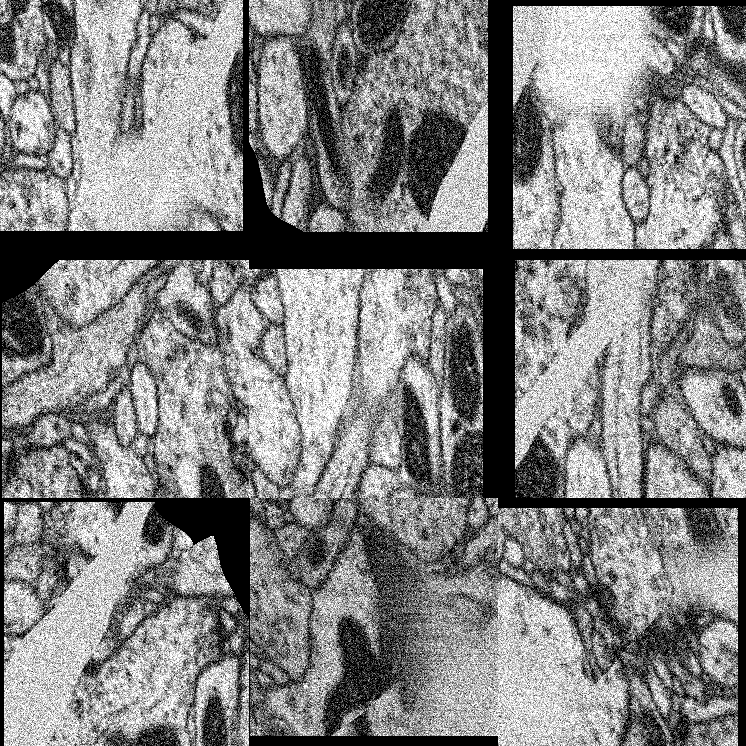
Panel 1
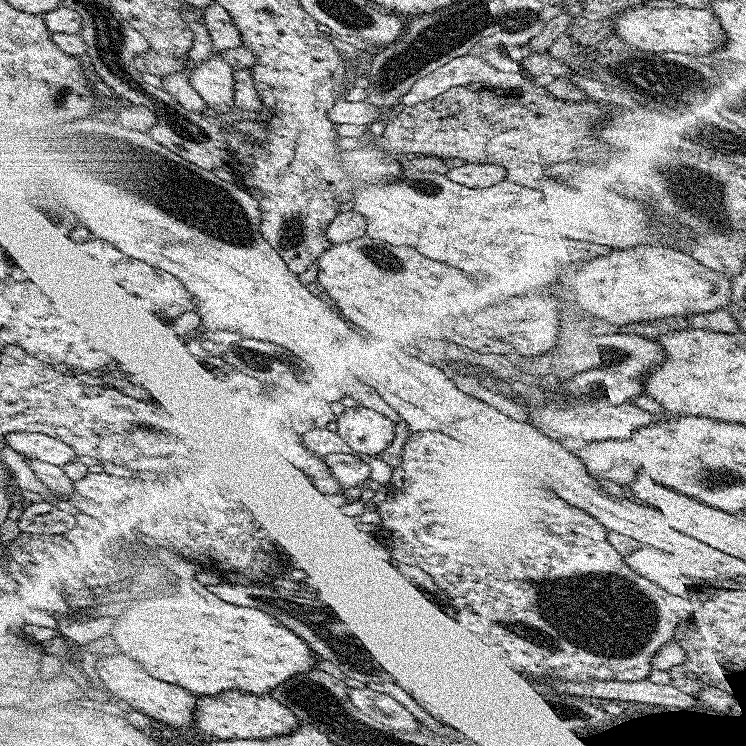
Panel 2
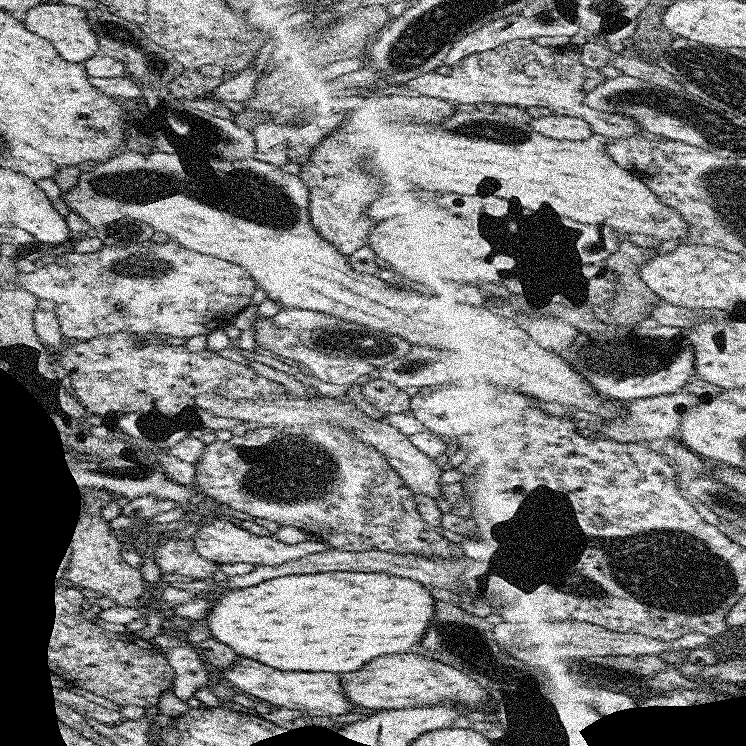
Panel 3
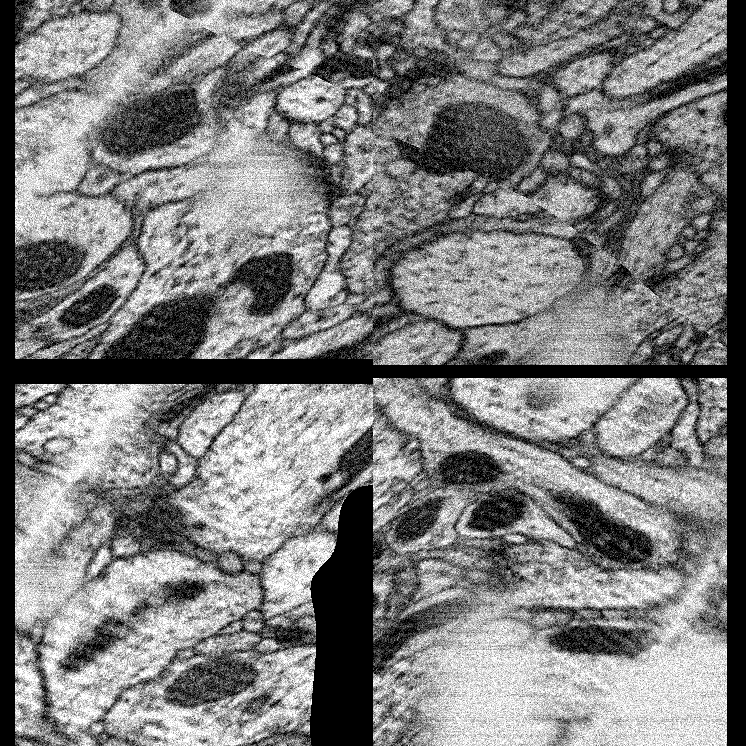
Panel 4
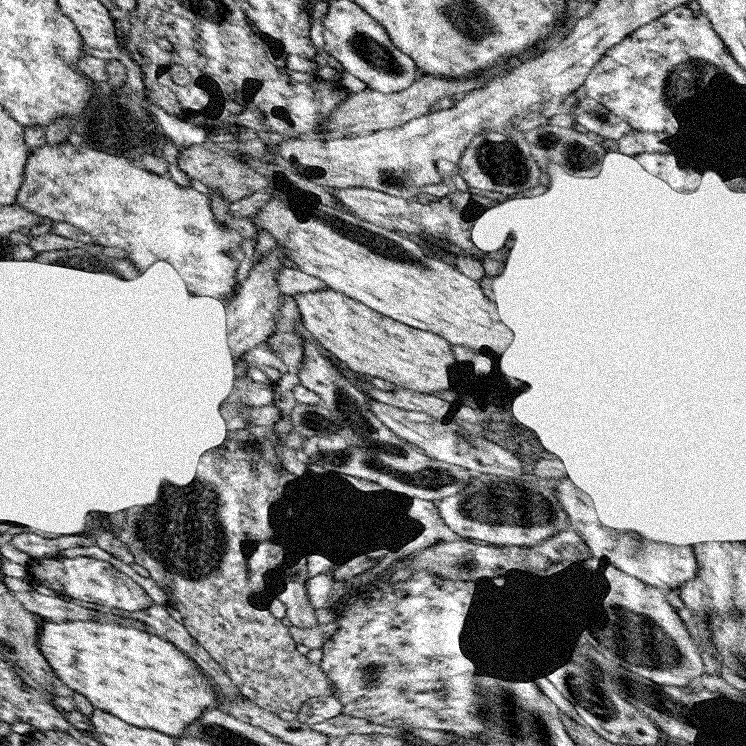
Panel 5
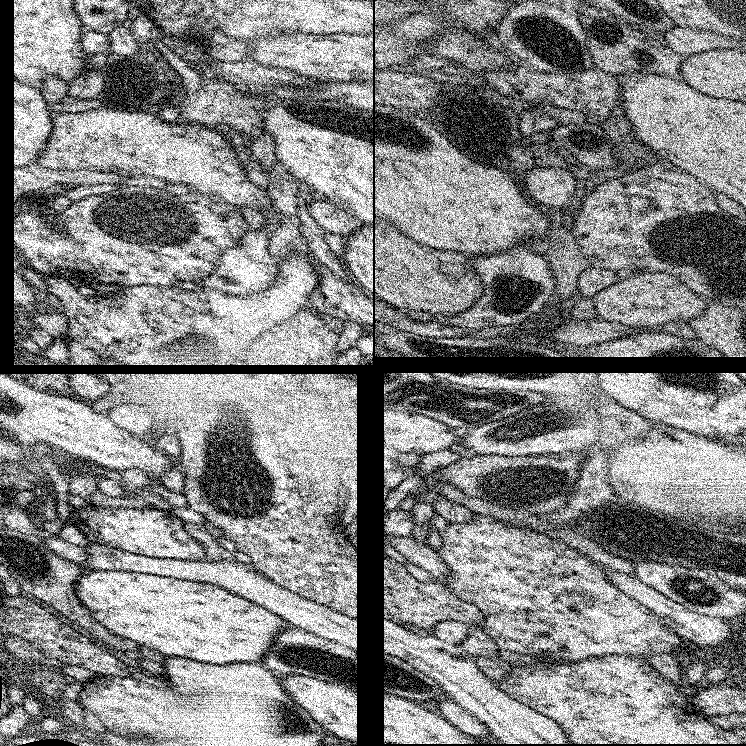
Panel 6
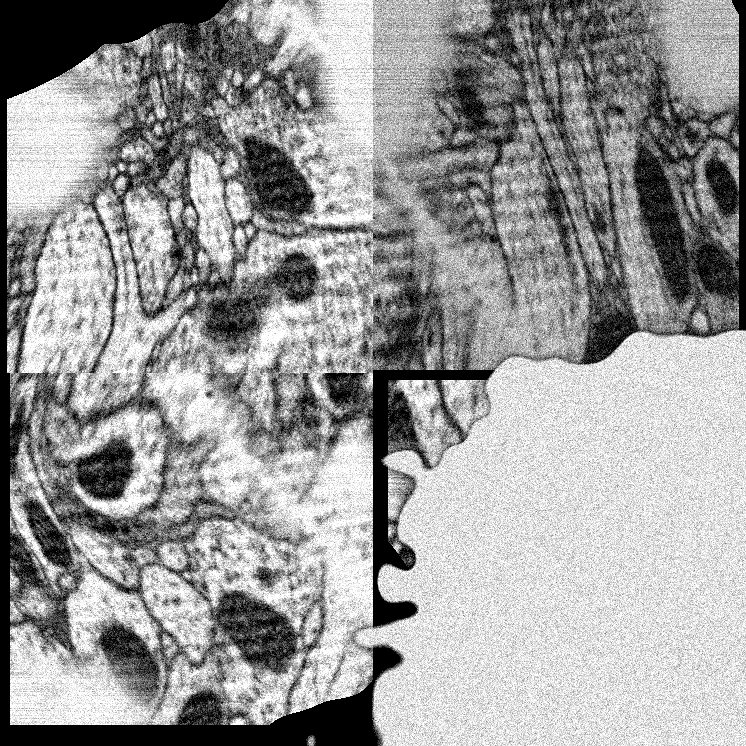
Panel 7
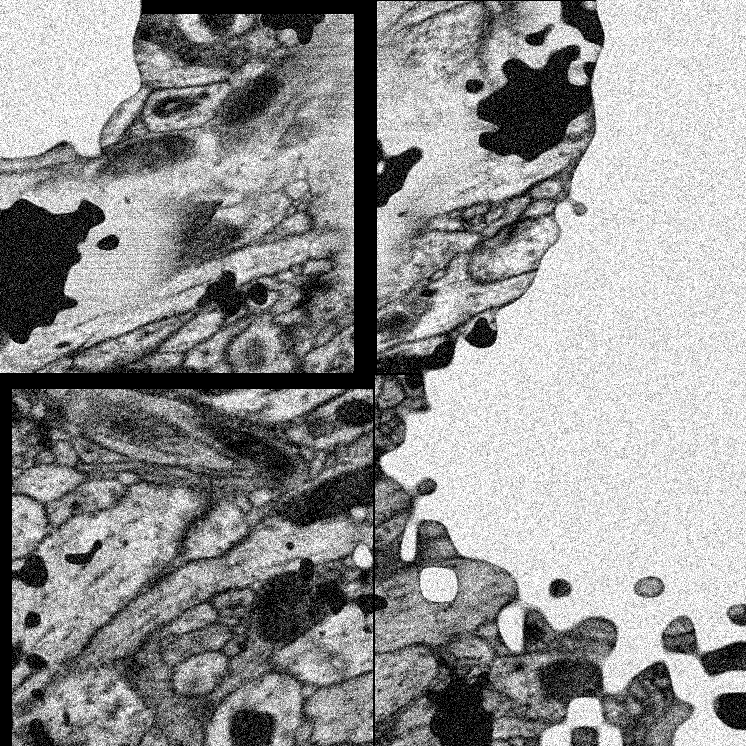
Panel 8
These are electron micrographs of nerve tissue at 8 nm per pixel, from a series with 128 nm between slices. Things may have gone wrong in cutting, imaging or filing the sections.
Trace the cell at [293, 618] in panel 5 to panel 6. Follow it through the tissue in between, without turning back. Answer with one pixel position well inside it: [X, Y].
[421, 555]

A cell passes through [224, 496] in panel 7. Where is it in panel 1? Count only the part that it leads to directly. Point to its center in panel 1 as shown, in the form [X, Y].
[636, 197]

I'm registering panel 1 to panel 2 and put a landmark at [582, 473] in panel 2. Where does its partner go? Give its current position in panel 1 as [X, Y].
[640, 389]

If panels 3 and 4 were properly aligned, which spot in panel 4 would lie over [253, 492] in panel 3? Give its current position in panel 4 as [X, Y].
[522, 158]

